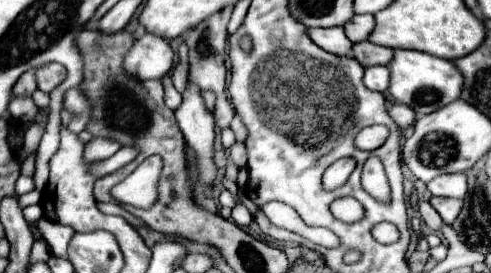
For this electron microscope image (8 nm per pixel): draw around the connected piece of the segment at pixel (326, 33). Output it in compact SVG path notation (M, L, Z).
M340 26L336 28L308 28L308 36L314 44L318 44L322 50L338 56L348 56L352 42L344 36L344 30Z

